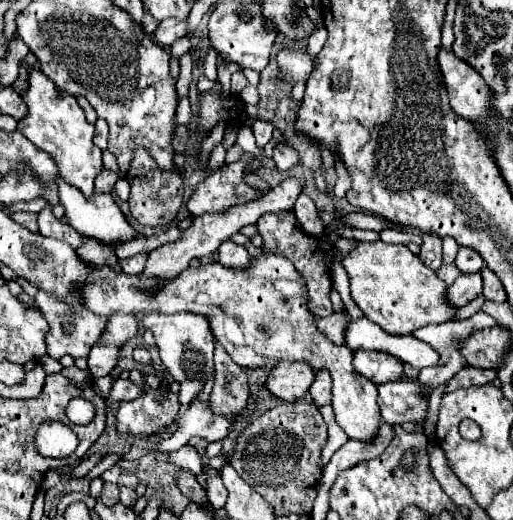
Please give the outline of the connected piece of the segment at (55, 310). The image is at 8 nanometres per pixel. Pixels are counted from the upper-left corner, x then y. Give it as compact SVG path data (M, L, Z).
M39 291L37 297L35 297L35 303L37 307L43 311L45 319L49 321L49 333L47 333L47 351L51 357L55 359L61 359L63 355L71 355L71 357L87 357L91 347L95 345L95 341L99 339L99 335L103 333L105 329L105 323L107 323L107 317L99 317L95 315L93 311L89 311L83 301L79 299L79 295L71 293L67 295L65 299L55 299L53 295L45 293L45 291Z

